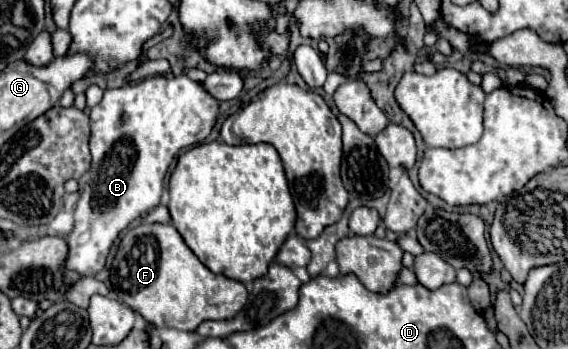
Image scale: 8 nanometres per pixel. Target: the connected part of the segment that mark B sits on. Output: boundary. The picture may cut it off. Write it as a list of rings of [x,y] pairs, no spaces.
[[[185,74],[153,76],[133,86],[105,90],[103,100],[91,108],[89,116],[91,118],[89,146],[93,162],[91,168],[81,178],[83,194],[75,210],[75,228],[67,238],[69,244],[69,258],[65,264],[67,268],[77,270],[81,276],[95,276],[99,270],[103,270],[105,258],[117,234],[125,230],[135,218],[145,216],[159,204],[165,174],[177,152],[183,148],[191,148],[209,136],[217,120],[217,108],[219,102],[213,96],[207,96],[207,92],[203,92],[203,86],[199,82],[189,80]]]

